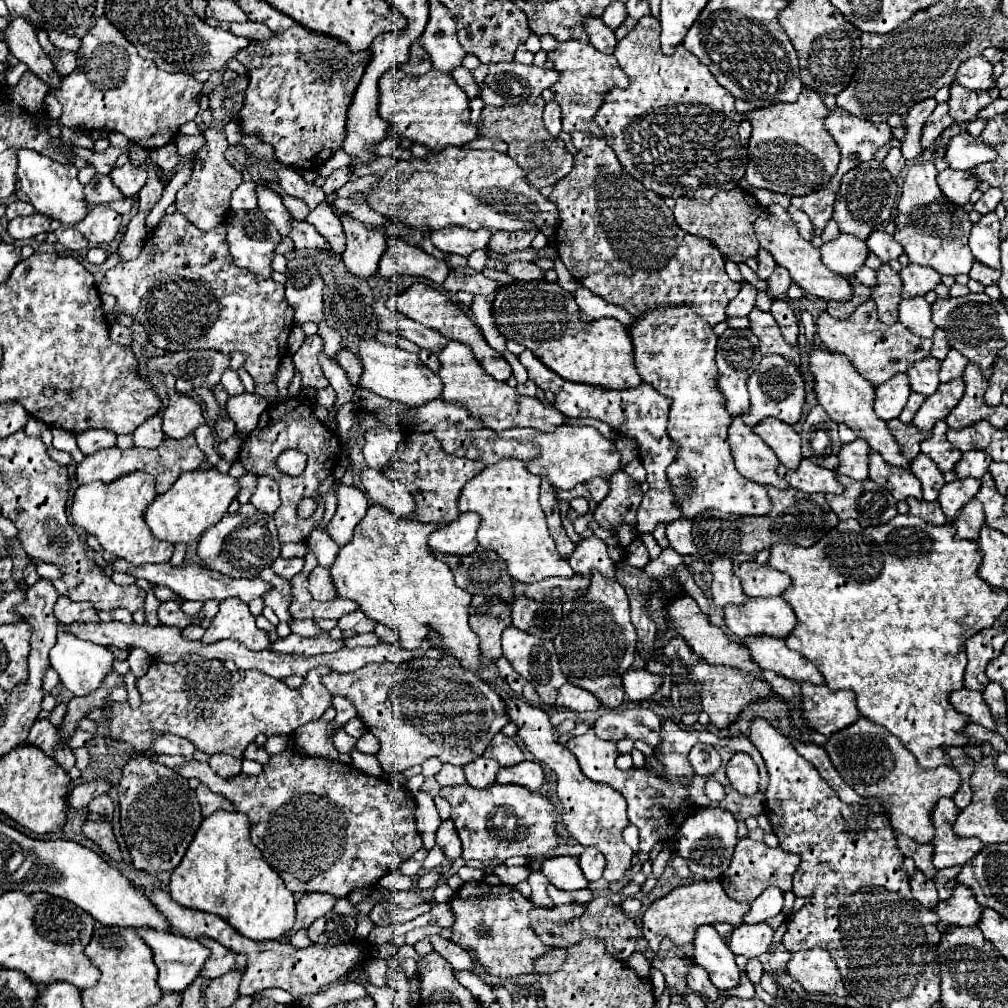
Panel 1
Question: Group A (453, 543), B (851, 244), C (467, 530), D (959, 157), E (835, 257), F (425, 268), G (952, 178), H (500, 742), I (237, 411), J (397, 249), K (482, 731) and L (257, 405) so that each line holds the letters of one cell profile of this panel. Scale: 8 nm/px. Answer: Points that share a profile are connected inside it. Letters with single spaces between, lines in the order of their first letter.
A C
B E
D
F J
G
H
I L
K

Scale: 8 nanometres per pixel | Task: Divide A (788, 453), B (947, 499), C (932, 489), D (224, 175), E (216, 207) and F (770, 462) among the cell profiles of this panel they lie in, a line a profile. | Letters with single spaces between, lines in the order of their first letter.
A
B
C
D E
F

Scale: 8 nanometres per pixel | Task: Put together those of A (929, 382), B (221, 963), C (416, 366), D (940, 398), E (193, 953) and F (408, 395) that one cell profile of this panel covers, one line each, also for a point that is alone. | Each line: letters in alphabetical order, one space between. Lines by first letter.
A
B
C F
D
E

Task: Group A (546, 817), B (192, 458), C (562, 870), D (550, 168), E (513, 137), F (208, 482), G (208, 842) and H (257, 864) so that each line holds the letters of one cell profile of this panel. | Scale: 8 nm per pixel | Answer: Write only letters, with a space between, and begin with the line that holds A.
A
B
C
D E
F
G H

